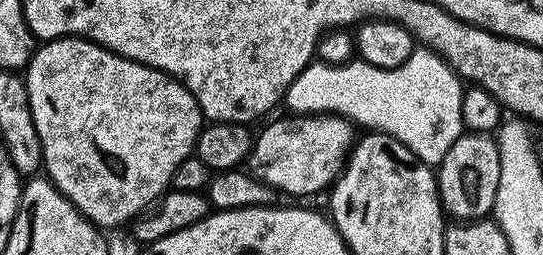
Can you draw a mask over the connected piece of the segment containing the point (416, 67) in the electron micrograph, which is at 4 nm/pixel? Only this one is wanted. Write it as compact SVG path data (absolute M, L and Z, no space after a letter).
M417 46L411 51L406 62L394 70L379 69L360 58L341 65L327 65L320 60L312 61L287 89L284 103L296 115L338 115L352 123L359 122L368 131L389 134L405 144L421 161L430 166L437 166L453 143L464 133L461 116L464 89L462 79L439 54L433 53L427 47Z

